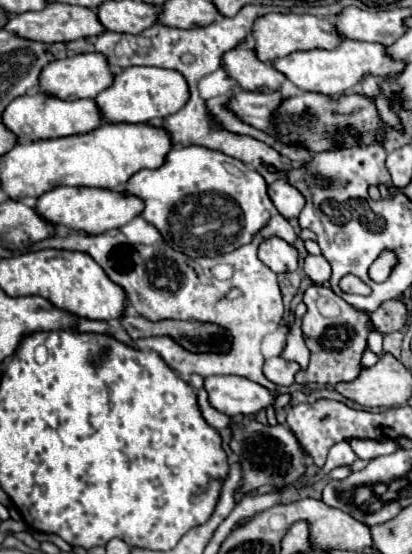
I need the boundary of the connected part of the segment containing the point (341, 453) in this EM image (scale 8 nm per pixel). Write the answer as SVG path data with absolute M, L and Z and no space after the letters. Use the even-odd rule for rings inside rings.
M339 442L339 444L335 444L335 446L329 450L329 458L327 458L325 466L321 468L321 472L319 472L317 476L309 478L307 484L311 484L311 482L323 478L323 474L329 474L329 472L331 472L333 468L337 468L337 466L351 466L355 460L357 460L357 456L355 456L355 452L351 450L351 446L349 446L347 442Z

